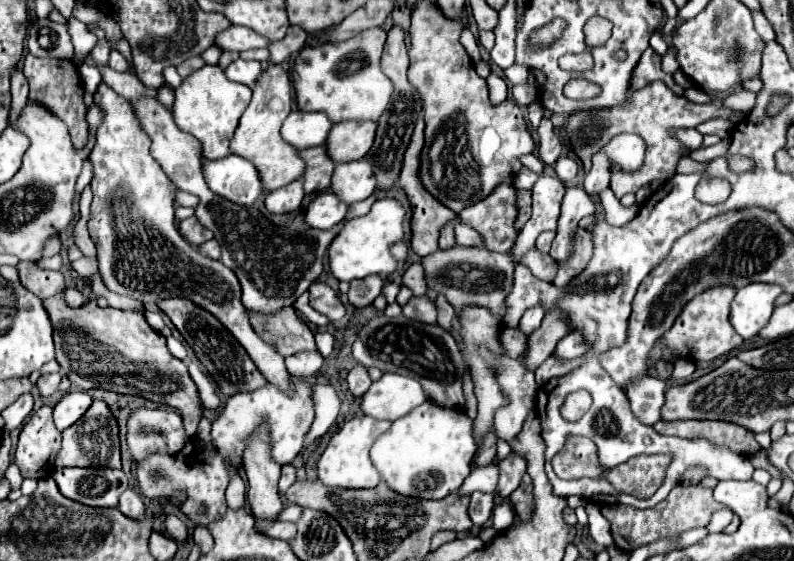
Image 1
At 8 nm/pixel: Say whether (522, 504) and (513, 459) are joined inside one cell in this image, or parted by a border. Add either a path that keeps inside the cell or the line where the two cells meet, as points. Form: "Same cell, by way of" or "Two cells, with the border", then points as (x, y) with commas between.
Two cells, with the border (507, 500), (516, 491), (516, 488), (519, 488), (519, 481), (521, 481), (526, 472)

